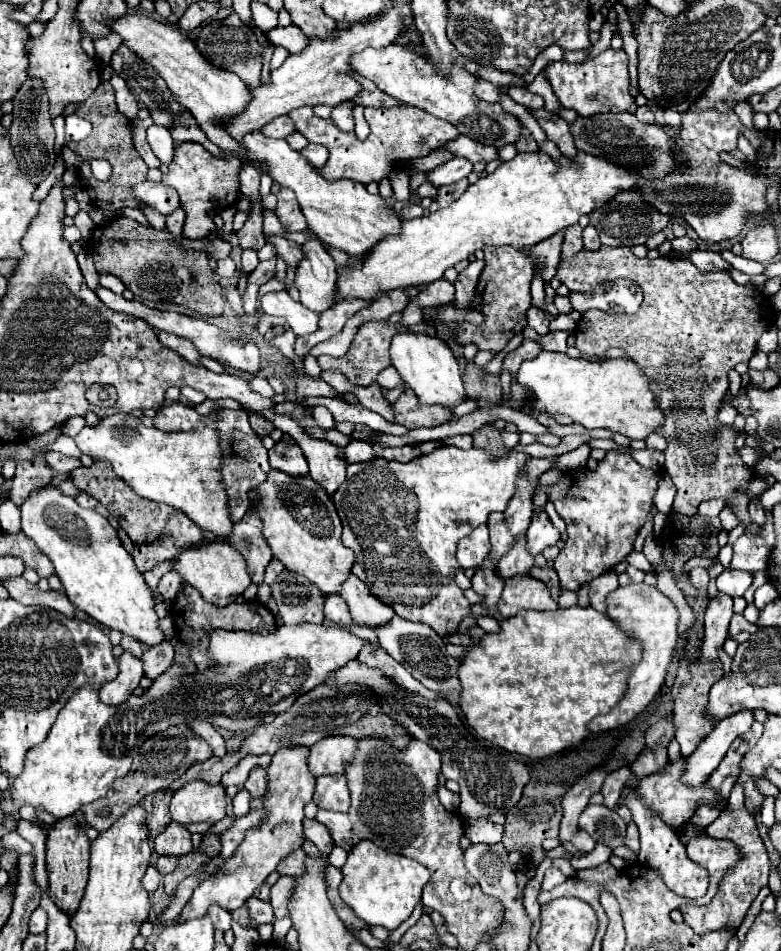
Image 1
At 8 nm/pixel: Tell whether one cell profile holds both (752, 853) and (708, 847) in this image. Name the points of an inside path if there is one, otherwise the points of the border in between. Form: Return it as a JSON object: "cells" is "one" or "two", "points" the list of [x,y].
{"cells":"two","points":[[689,903],[696,906],[708,905],[717,894],[723,877],[732,872],[743,856],[741,848],[734,841],[714,838],[714,836],[704,832]]}

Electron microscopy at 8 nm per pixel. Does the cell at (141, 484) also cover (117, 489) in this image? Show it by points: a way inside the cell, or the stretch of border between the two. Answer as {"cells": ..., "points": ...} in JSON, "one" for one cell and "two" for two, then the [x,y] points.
{"cells":"two","points":[[118,476],[139,497],[170,505],[177,508],[178,512]]}

